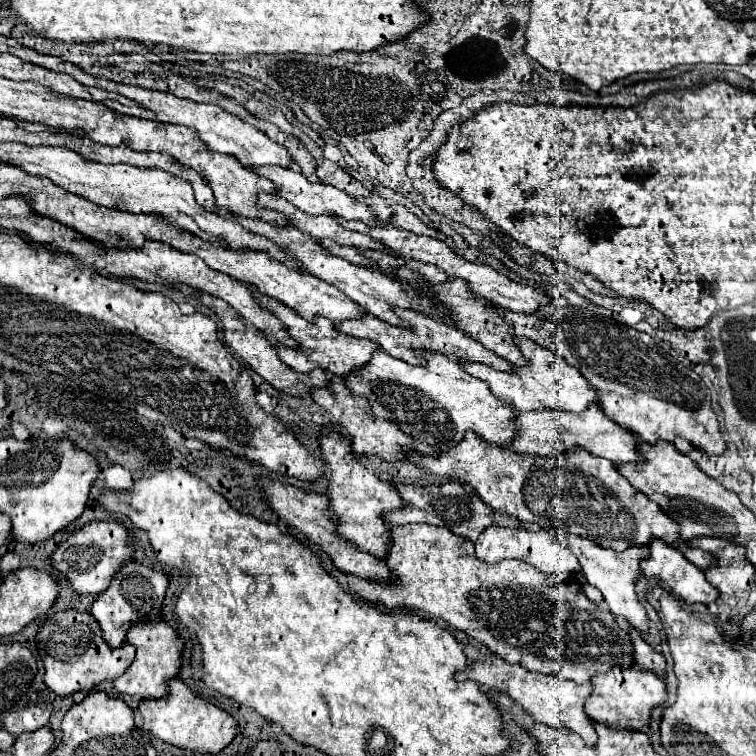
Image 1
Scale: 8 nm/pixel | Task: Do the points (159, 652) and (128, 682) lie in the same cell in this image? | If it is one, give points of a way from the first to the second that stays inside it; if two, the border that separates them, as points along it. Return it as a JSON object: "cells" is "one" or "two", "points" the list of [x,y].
{"cells":"one","points":[[139,664]]}

